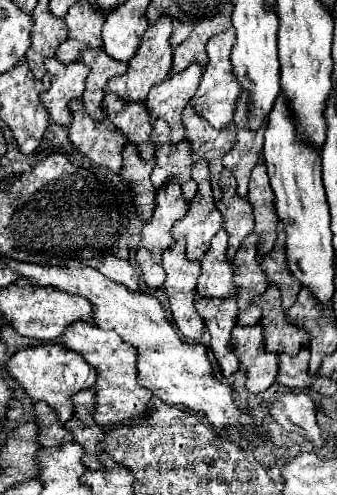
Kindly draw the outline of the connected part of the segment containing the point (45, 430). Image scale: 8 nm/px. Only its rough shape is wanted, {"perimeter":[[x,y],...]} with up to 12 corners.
{"perimeter":[[34,403],[38,443],[42,447],[72,441],[60,419],[48,417],[44,403]]}

